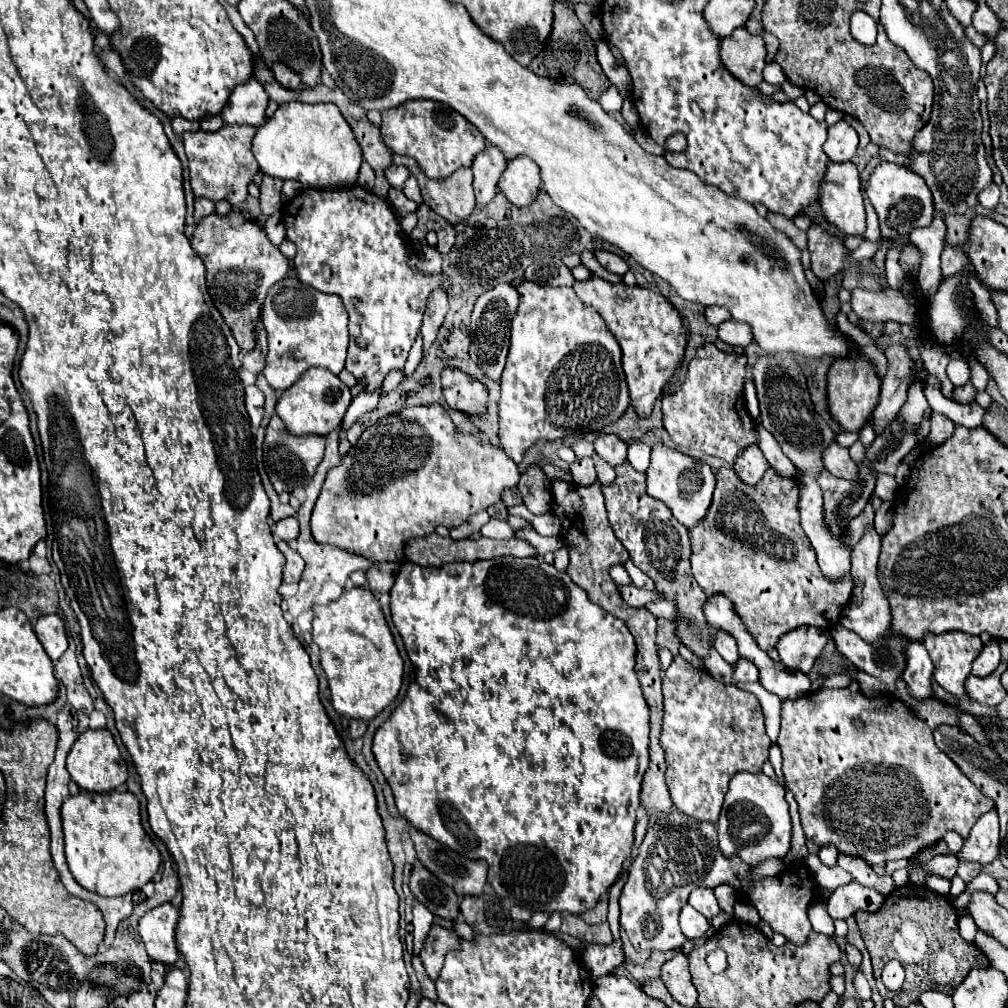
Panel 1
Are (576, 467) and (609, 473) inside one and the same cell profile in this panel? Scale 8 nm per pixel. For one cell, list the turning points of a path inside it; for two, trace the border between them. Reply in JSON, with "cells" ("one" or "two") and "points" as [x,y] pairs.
{"cells":"two","points":[[592,458],[594,460],[594,467],[597,473],[598,481]]}

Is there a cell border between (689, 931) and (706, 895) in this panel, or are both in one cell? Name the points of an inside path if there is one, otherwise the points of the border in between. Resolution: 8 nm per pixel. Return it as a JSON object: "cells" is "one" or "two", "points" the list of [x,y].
{"cells":"two","points":[[688,903],[691,906],[693,906],[695,910],[698,910],[701,914],[703,914],[705,918],[708,918],[708,921],[710,921]]}

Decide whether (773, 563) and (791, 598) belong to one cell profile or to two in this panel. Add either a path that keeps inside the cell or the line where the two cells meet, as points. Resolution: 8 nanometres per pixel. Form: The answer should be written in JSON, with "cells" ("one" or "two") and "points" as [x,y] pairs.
{"cells":"one","points":[[782,580]]}

